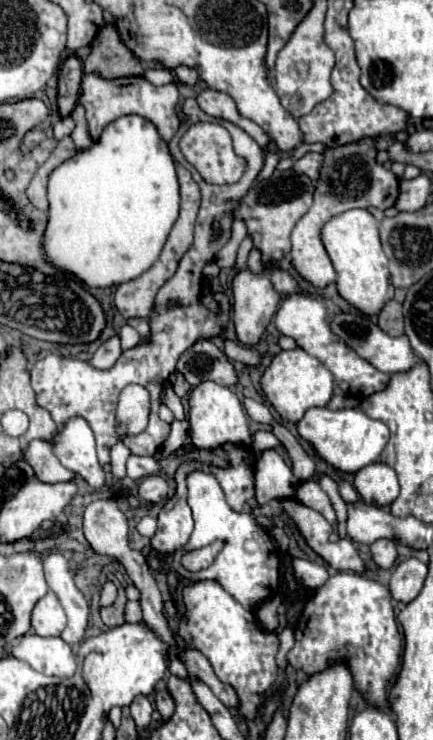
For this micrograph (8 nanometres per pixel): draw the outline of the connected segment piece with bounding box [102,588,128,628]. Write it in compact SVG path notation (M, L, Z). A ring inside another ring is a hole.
M120 588L120 594L116 598L116 602L108 608L102 608L102 622L108 626L108 628L114 628L114 626L122 626L124 624L124 604L126 604L126 594L124 594L124 588Z

